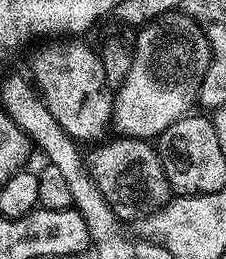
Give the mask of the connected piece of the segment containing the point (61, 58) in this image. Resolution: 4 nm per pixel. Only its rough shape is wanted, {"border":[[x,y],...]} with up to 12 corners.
{"border":[[45,42],[32,79],[47,110],[78,142],[113,119],[96,47]]}

